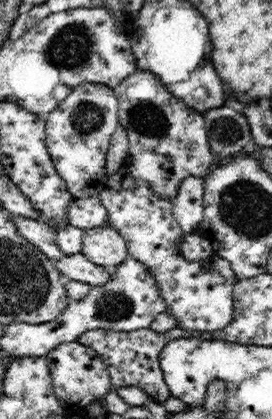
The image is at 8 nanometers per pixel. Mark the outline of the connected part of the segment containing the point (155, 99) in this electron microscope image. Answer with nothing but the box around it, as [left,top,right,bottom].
[113,69,214,200]

